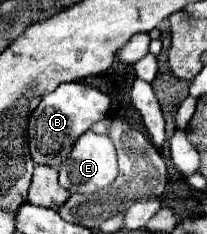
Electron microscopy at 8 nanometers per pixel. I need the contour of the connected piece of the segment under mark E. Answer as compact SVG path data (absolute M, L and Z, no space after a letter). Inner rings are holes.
M85 131L69 151L67 159L59 167L59 185L69 193L95 193L101 187L107 187L117 177L117 155L111 139L107 135L97 135Z

